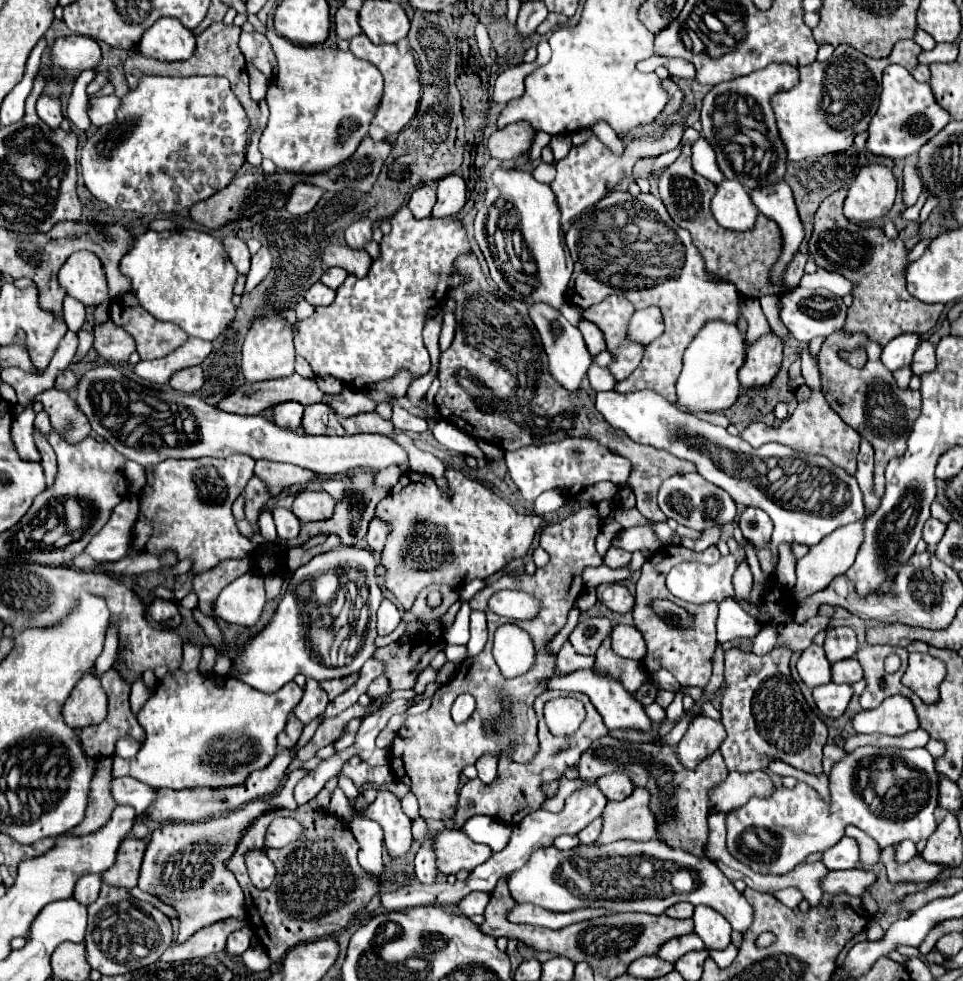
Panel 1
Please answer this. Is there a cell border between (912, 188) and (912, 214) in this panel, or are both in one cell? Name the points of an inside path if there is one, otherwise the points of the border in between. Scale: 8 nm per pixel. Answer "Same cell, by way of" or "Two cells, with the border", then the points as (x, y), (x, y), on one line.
Two cells, with the border (904, 209), (908, 209), (916, 204), (924, 188)

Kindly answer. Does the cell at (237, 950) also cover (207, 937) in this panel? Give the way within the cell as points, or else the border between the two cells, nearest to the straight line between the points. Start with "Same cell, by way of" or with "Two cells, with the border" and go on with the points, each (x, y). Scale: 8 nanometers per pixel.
Two cells, with the border (225, 951), (227, 938), (233, 932), (235, 932), (235, 930), (240, 930), (243, 926), (247, 925)

